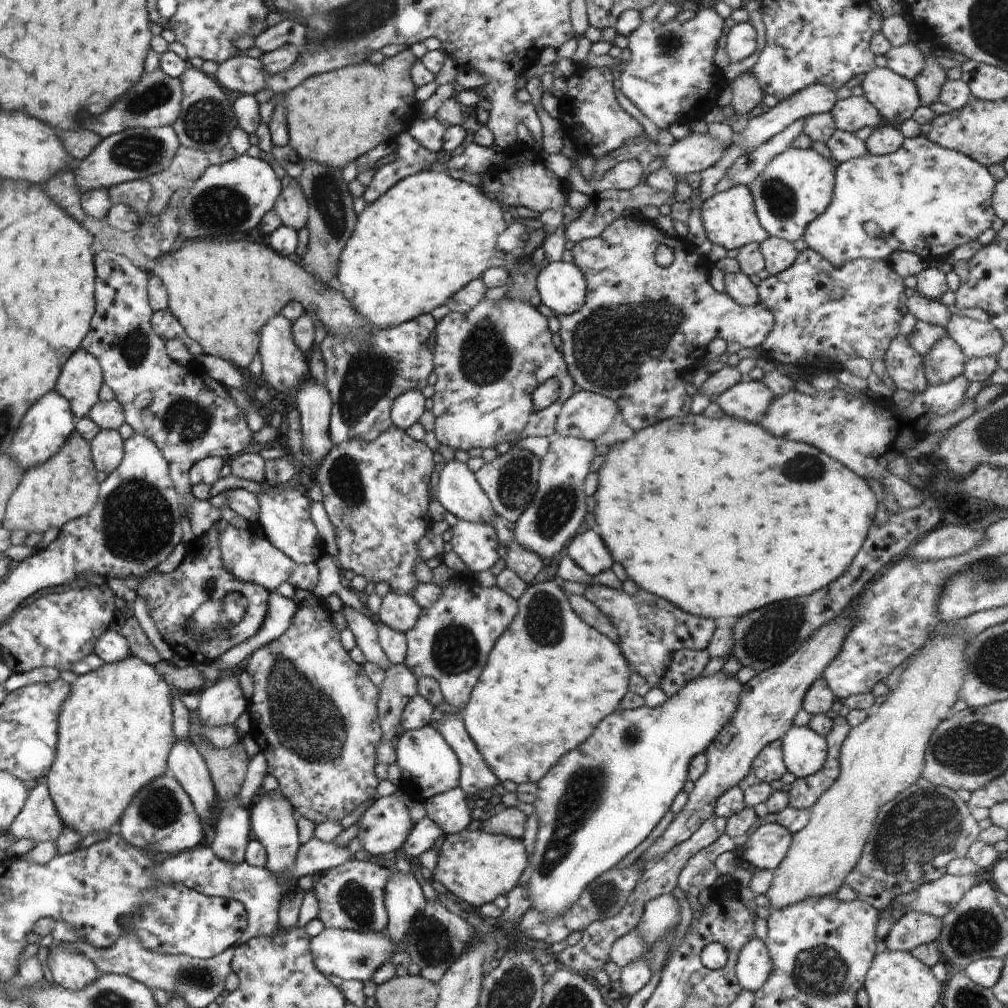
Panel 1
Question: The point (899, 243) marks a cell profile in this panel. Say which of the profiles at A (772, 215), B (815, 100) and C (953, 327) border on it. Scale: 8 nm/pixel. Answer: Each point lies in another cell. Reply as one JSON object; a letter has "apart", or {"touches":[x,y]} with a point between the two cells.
{"A":{"touches":[827,205]},"B":"apart","C":"apart"}

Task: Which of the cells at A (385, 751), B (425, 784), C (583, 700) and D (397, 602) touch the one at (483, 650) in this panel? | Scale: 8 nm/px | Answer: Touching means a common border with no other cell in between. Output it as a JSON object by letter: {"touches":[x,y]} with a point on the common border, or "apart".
{"A":{"touches":[411,670]},"B":"apart","C":{"touches":[489,653]},"D":{"touches":[415,621]}}

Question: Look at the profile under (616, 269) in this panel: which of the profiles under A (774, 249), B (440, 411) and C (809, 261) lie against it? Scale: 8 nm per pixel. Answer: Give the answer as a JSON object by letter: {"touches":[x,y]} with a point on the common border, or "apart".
{"A":"apart","B":{"touches":[566,370]},"C":{"touches":[772,320]}}

